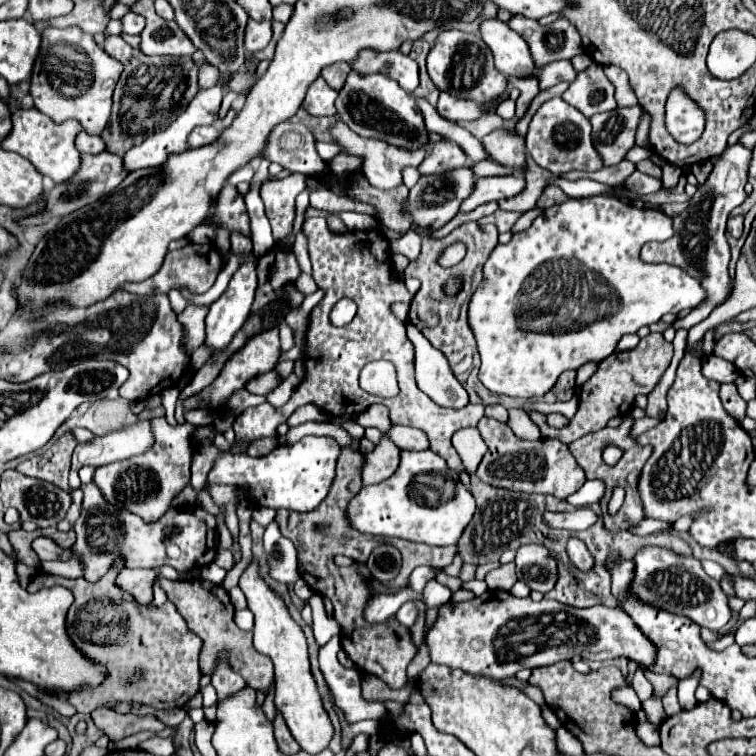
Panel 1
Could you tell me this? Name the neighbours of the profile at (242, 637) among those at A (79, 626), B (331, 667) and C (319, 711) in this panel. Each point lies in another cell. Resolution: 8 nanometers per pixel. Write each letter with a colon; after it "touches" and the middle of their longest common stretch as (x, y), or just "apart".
A: touches (191, 631)
B: apart
C: touches (264, 654)

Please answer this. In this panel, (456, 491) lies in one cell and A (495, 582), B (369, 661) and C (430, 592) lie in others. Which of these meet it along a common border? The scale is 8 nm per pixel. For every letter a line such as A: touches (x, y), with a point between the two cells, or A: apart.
A: apart
B: touches (386, 537)
C: apart

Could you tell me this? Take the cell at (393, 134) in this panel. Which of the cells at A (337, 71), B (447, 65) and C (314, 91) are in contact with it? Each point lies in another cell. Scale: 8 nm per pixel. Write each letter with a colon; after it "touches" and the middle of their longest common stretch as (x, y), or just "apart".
A: touches (345, 81)
B: apart
C: touches (335, 104)

